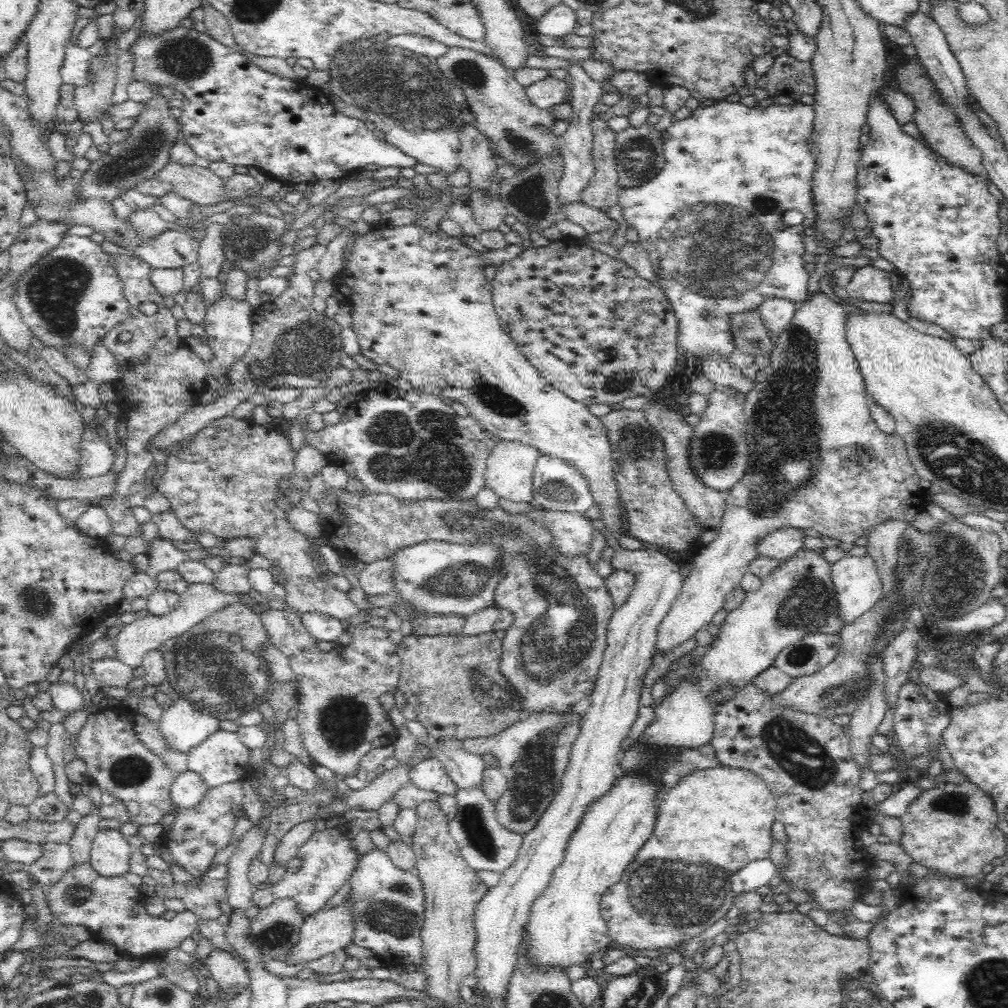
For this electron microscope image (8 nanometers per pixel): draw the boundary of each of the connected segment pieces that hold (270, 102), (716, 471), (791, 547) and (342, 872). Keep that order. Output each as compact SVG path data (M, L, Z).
M178 26L172 30L166 30L163 34L148 34L148 36L138 36L136 42L132 45L129 51L133 60L133 77L136 80L140 80L148 84L148 86L164 86L173 88L178 92L184 94L183 105L181 106L182 114L179 118L180 132L184 137L185 144L189 146L196 153L198 158L204 158L208 162L228 162L228 164L242 164L244 166L256 166L267 172L270 179L275 179L284 185L290 187L305 182L307 184L313 184L318 180L336 180L343 177L348 178L355 172L362 169L362 166L367 164L377 164L386 168L386 166L398 166L398 168L412 168L418 162L415 158L404 154L399 148L396 148L392 144L388 144L384 140L380 140L374 136L374 132L366 125L364 121L349 117L341 112L339 106L335 106L331 102L331 97L325 95L324 91L320 87L314 87L308 84L304 84L301 81L293 81L290 78L282 78L275 74L270 74L261 68L258 68L255 64L252 64L243 54L236 52L222 44L214 41L209 34L197 31L194 28L185 28Z
M714 385L714 390L707 394L708 406L701 414L700 422L693 427L693 435L689 440L687 458L691 472L695 474L695 478L699 478L701 484L720 494L730 491L735 486L744 476L750 461L746 441L747 422L743 413L746 397L746 394L732 387Z
M786 527L776 530L758 542L756 553L758 553L758 557L784 560L804 547L804 538L806 538L806 534L802 529Z
M347 822L336 828L316 832L300 850L297 850L297 855L287 862L286 872L280 882L254 889L252 906L263 909L282 898L291 898L296 904L296 909L306 918L320 910L345 882L349 882L352 870L359 860L348 833Z

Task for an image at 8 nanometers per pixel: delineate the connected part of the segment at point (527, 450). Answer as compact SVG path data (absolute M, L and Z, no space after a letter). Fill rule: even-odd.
M501 440L494 446L487 458L487 467L484 473L485 486L492 489L498 497L498 506L510 514L532 511L533 470L537 458L542 455L533 448L520 442ZM520 500L524 502L520 503Z

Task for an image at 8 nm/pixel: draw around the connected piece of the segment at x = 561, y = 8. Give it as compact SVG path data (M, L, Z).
M560 3L553 6L538 20L537 31L540 35L561 37L572 33L578 24L575 10L567 4Z

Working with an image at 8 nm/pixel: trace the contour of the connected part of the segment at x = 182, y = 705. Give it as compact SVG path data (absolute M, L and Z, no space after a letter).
M179 698L164 711L158 723L158 731L168 749L188 755L219 730L216 718L200 713L187 698Z

